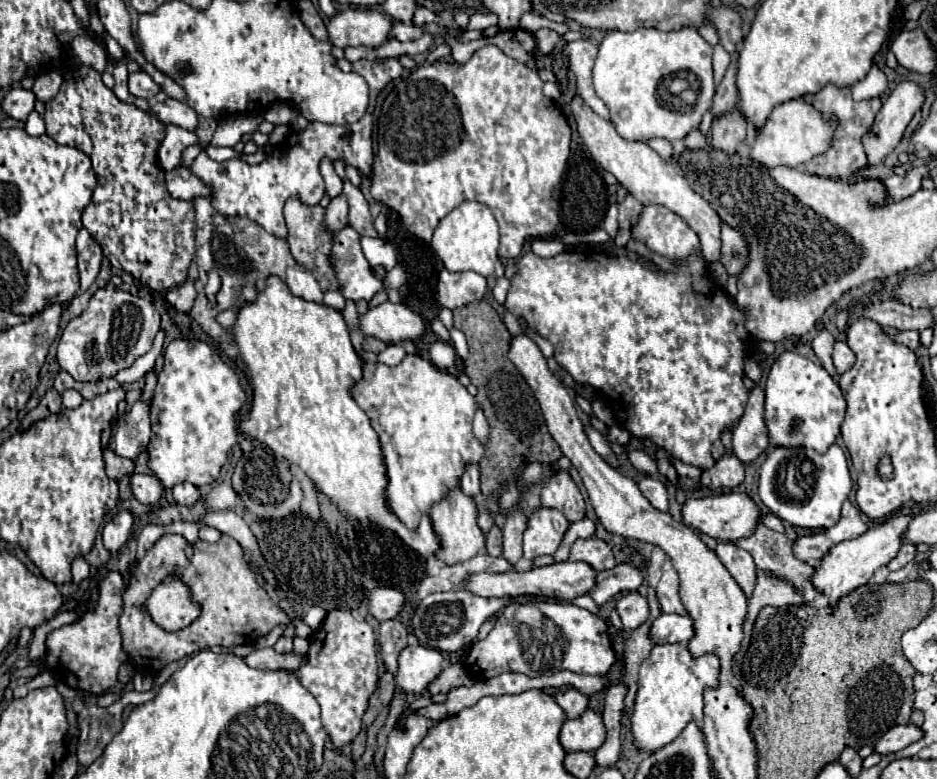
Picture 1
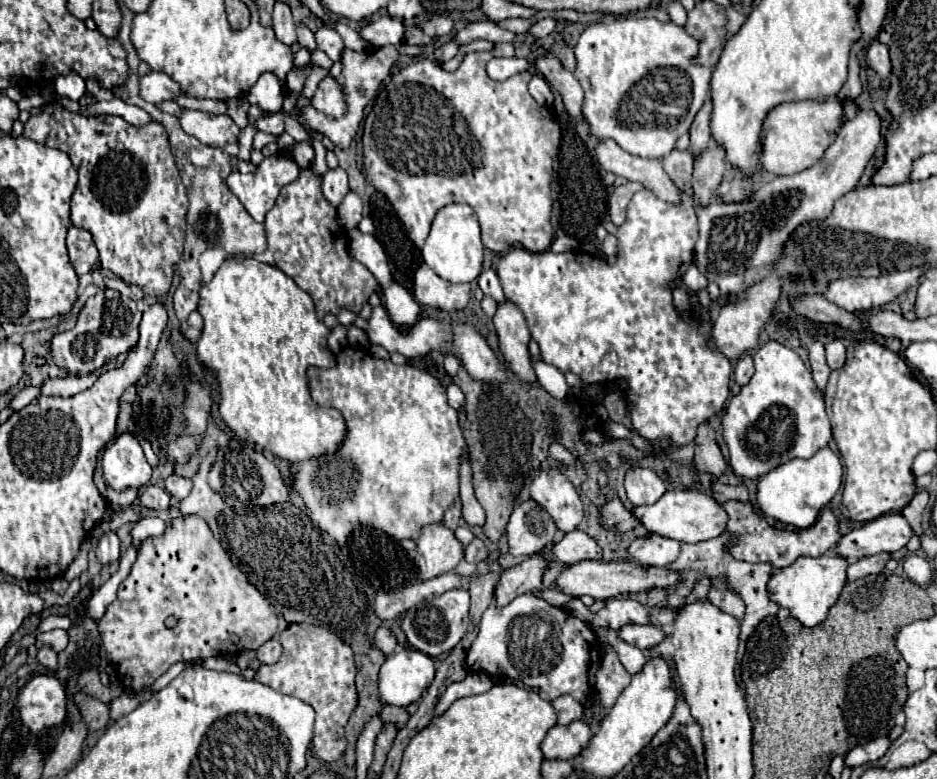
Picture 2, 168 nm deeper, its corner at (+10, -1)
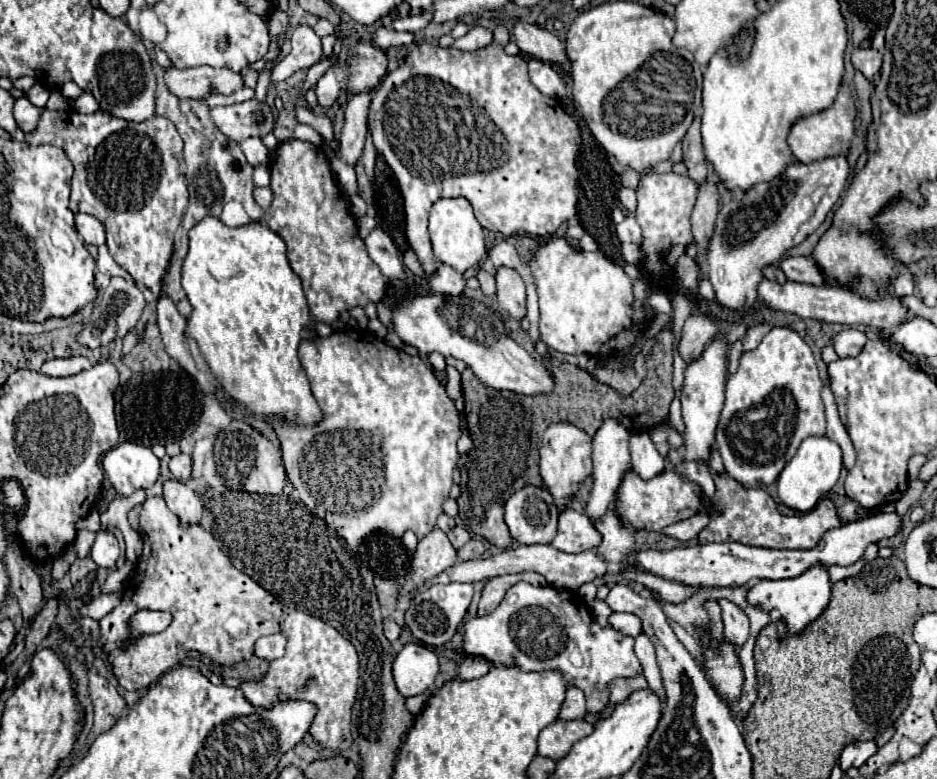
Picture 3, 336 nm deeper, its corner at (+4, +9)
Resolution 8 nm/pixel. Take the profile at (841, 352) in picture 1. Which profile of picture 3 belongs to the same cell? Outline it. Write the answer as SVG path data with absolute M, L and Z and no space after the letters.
M849 328L835 336L833 346L835 346L835 352L839 354L839 358L849 358L849 356L857 356L863 350L865 342L867 342L865 332Z

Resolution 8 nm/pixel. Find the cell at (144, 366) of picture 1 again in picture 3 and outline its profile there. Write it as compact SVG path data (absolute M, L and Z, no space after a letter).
M69 356L69 358L51 358L51 360L45 360L43 366L41 366L41 372L45 376L73 376L73 374L79 374L81 370L87 370L91 368L91 362L83 356Z

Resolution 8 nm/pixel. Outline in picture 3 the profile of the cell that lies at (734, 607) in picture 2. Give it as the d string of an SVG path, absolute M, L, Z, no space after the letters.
M719 602L725 622L725 642L731 642L735 648L741 648L749 638L749 618L731 602Z

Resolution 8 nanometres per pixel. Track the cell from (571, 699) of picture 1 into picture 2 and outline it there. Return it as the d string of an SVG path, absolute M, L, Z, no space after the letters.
M559 696L557 700L551 702L555 712L557 712L557 724L571 724L573 720L579 720L583 716L583 706L573 700L571 696Z

